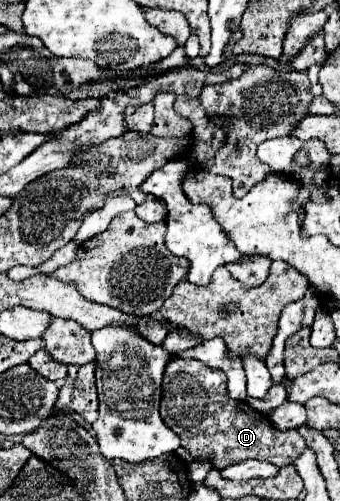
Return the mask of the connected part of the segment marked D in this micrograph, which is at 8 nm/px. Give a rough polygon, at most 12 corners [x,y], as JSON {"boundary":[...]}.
{"boundary":[[172,357],[160,415],[194,459],[292,465],[306,447],[224,371]]}

